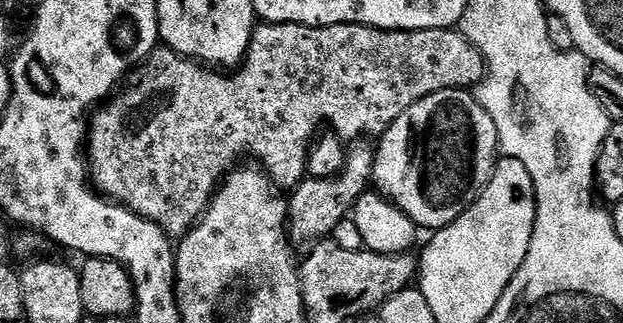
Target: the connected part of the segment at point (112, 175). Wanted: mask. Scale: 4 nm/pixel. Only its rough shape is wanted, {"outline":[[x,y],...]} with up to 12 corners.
{"outline":[[268,22],[227,78],[154,50],[88,122],[101,197],[181,236],[251,154],[477,87],[457,29]]}

